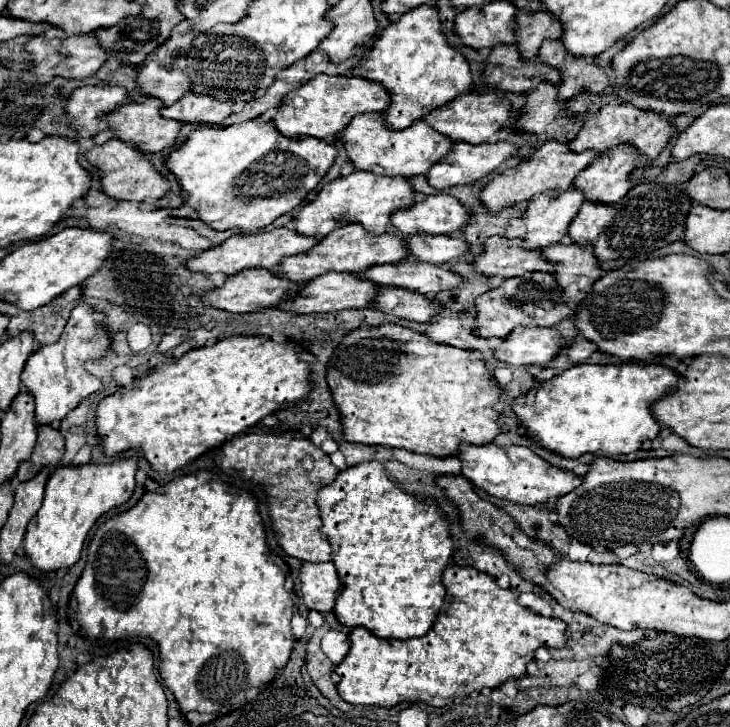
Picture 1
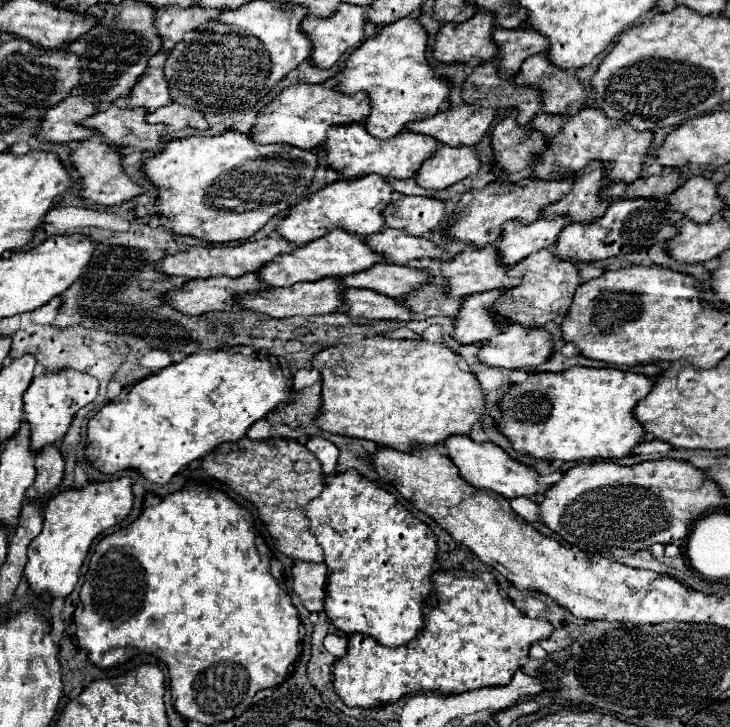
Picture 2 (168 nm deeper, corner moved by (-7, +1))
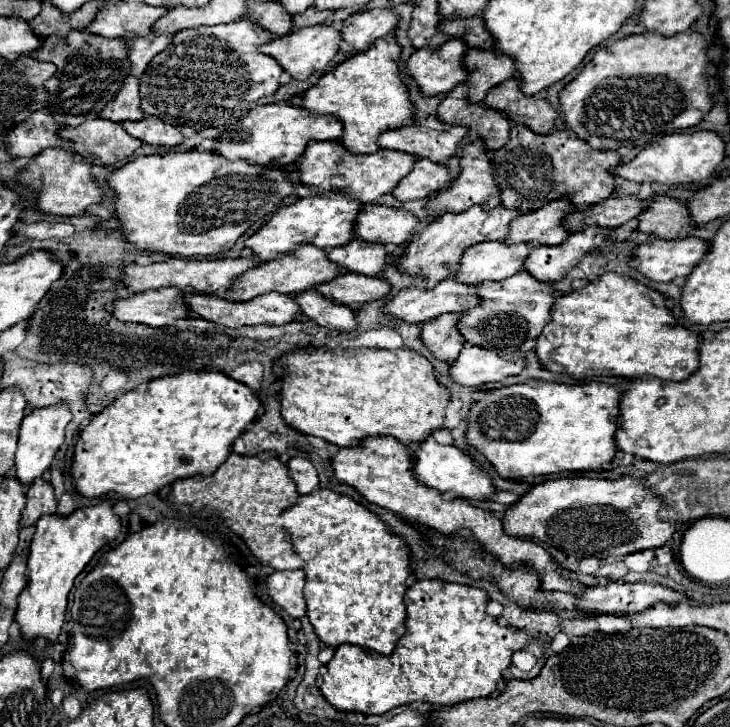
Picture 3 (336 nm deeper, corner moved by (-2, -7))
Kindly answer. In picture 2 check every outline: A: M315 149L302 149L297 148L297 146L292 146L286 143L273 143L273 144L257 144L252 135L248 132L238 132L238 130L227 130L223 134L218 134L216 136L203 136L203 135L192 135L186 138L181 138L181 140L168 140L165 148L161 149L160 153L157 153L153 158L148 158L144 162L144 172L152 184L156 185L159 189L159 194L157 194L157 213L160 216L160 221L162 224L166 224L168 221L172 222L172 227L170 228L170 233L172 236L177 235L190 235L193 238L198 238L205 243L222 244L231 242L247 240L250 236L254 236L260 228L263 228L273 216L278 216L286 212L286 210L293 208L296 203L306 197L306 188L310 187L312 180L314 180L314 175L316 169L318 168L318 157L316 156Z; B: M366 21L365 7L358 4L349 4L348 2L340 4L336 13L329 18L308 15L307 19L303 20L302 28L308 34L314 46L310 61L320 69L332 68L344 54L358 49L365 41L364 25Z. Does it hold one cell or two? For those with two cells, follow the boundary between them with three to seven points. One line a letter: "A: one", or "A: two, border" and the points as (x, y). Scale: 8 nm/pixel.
A: one
B: one

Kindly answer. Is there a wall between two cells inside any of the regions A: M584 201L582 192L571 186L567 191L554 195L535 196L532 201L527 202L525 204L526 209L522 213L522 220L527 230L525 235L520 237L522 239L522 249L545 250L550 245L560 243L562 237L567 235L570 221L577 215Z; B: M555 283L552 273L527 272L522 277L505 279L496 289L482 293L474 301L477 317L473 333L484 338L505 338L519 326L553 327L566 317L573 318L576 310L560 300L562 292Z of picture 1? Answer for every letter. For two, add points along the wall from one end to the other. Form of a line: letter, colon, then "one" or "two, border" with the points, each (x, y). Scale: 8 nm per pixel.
A: one
B: one

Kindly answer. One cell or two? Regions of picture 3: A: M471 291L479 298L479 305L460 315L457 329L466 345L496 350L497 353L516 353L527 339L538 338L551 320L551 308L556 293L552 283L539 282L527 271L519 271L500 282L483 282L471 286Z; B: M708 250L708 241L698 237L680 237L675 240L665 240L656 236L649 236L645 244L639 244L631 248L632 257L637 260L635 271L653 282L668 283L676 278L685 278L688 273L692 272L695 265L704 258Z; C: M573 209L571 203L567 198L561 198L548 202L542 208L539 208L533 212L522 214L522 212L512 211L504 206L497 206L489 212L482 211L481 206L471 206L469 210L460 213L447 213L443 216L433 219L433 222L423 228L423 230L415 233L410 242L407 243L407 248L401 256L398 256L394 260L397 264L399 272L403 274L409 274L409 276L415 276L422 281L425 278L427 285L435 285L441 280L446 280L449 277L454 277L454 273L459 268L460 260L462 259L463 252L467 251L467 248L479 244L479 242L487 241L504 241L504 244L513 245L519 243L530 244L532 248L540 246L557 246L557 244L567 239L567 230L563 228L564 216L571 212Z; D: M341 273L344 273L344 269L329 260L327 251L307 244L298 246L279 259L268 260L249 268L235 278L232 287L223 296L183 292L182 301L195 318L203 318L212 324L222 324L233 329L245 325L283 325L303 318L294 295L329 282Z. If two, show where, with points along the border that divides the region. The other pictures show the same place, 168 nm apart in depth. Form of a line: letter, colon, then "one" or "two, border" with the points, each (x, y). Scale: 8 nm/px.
A: one
B: one
C: two, border (522, 214), (519, 214), (508, 224), (507, 235), (504, 240)
D: two, border (293, 295), (269, 291), (244, 301), (233, 301), (222, 296)

